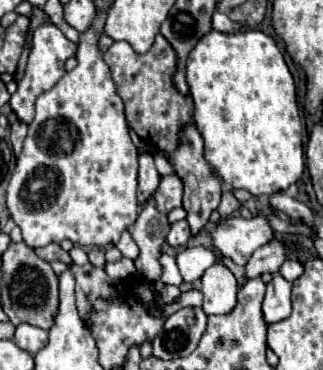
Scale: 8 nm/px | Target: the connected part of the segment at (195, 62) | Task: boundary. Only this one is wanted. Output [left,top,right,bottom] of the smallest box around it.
[186,29,305,197]

